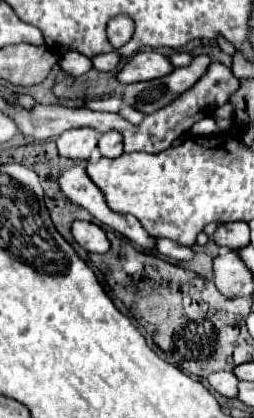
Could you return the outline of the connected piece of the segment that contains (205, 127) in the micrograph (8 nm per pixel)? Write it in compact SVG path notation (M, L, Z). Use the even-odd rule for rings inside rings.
M208 117L208 119L198 121L196 127L192 127L192 133L194 135L216 135L216 133L220 133L220 127L216 125L216 121L212 117Z

